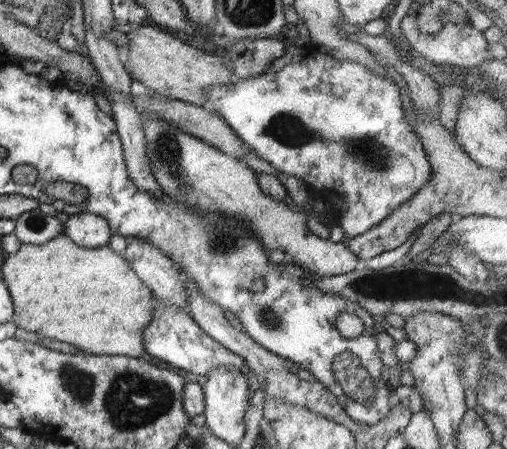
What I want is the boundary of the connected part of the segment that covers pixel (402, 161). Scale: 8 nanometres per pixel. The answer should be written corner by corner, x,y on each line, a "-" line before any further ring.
286,45
286,51
283,56
277,57
272,60
263,72
258,75
246,78
235,79
232,83
226,85
212,86
206,92
207,107
215,110
222,119
226,122
233,133
237,134
247,147
252,150
257,157
267,160
273,168
277,168
279,172
285,172
289,176
294,176
315,188
327,188
327,190
337,190
337,194
343,194
345,186
353,186
353,216
347,218
339,218
337,221
344,230
344,237
341,243
345,244
346,240
354,236
359,236
373,226
377,226
385,217
389,216
394,210
405,204
415,193
422,189
432,177
433,171
428,161
428,156
422,148
420,138
416,135
407,123
403,107
401,106
401,96
399,95
399,87
395,85
395,81
391,77
383,74
373,74
364,64
353,62
349,60
339,60
325,52
318,50
316,46
308,45
297,47
295,45

